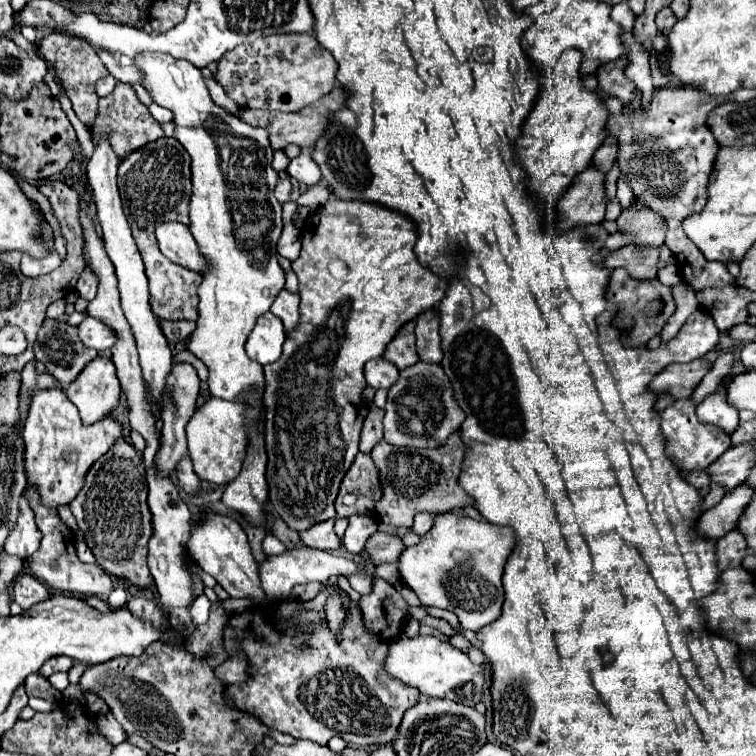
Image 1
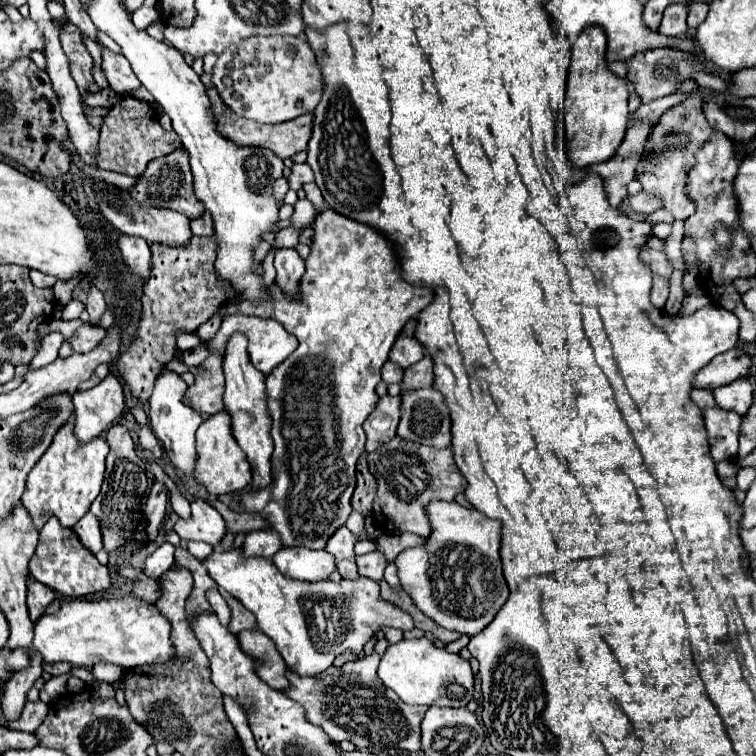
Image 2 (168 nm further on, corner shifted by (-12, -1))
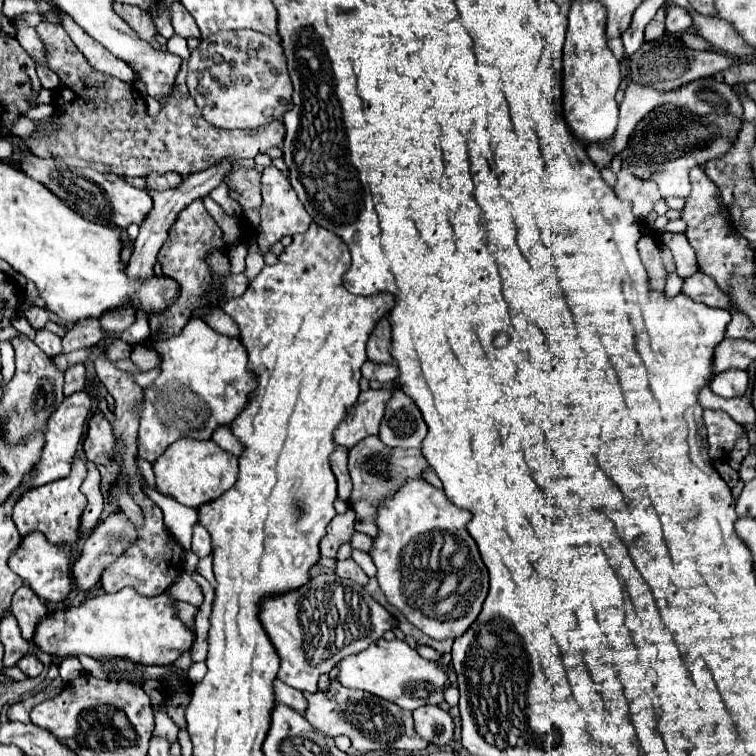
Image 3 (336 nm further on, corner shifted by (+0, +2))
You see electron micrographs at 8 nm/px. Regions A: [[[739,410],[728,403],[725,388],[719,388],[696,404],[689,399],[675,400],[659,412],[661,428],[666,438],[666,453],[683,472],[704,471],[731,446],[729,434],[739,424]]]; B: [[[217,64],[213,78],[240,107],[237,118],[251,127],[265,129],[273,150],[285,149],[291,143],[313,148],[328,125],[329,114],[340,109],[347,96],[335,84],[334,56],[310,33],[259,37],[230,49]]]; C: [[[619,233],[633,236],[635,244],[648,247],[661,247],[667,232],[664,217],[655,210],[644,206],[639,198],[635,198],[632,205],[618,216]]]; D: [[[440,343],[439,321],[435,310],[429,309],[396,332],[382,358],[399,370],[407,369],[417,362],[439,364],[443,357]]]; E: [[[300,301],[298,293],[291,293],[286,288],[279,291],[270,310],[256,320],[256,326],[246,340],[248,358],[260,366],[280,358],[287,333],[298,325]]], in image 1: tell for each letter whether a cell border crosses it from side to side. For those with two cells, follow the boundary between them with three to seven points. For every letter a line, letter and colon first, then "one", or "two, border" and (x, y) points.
A: two, border (697, 404), (695, 412), (702, 420), (718, 425), (728, 434)
B: two, border (335, 85), (329, 92), (300, 110), (241, 110)
C: one
D: two, border (416, 320), (414, 338), (416, 356), (419, 361)
E: two, border (269, 310), (281, 321), (286, 334)

